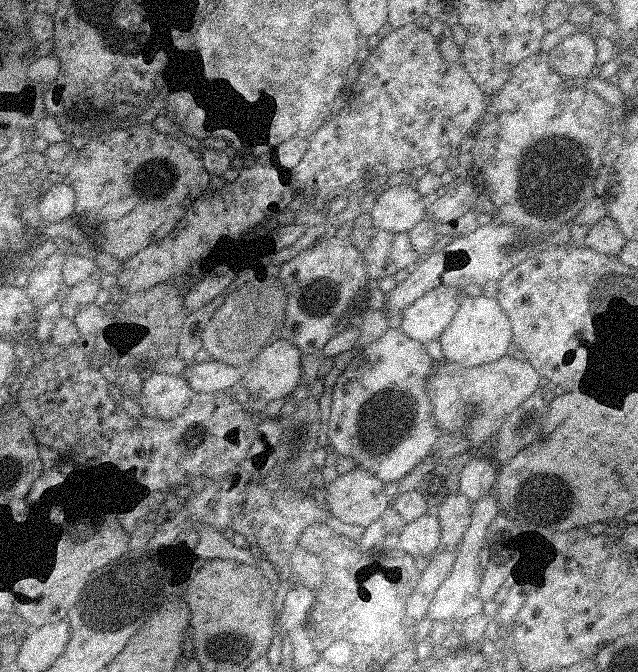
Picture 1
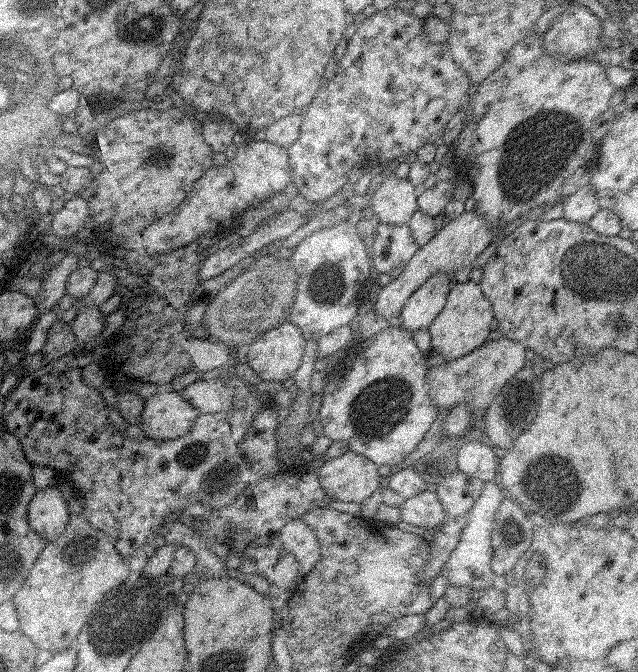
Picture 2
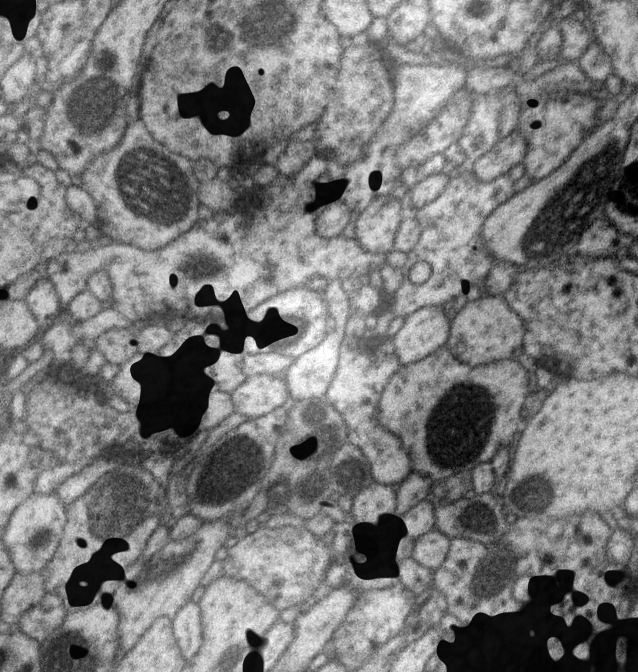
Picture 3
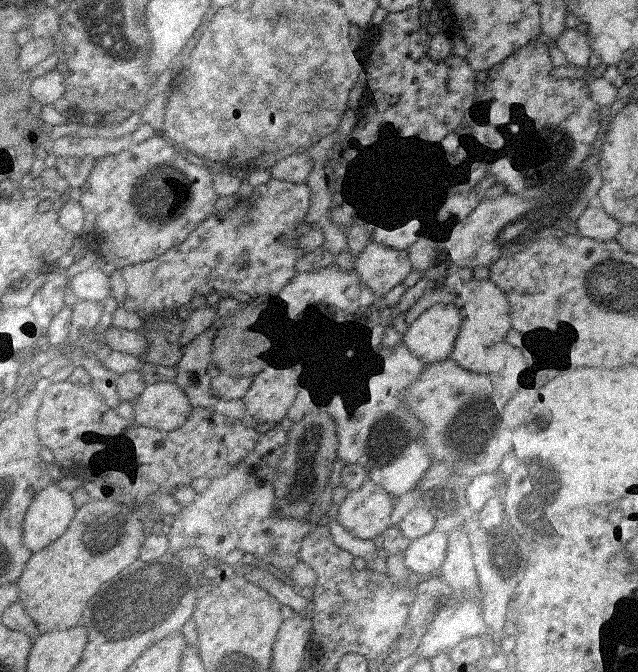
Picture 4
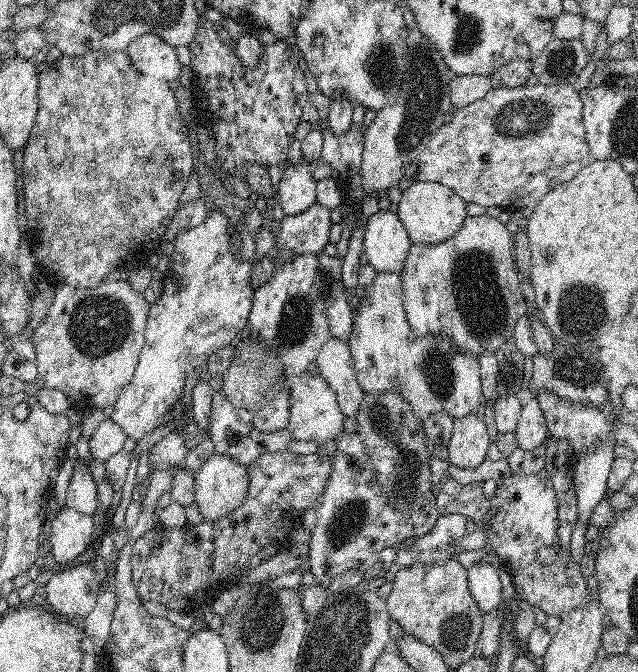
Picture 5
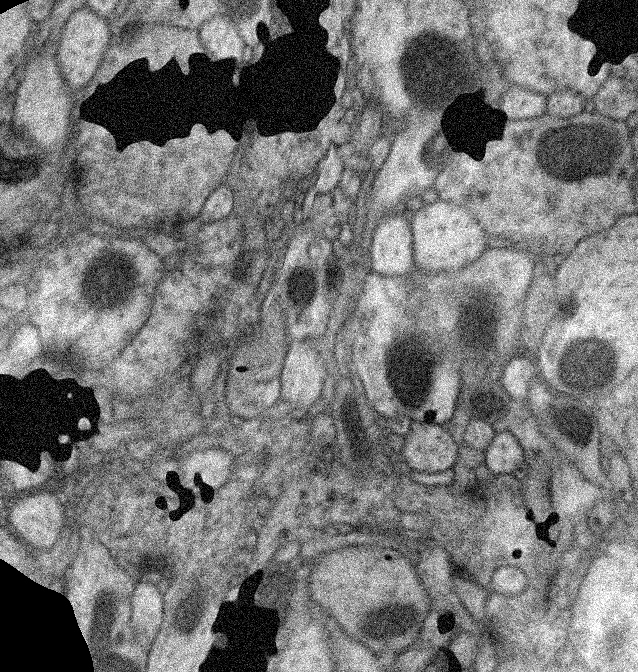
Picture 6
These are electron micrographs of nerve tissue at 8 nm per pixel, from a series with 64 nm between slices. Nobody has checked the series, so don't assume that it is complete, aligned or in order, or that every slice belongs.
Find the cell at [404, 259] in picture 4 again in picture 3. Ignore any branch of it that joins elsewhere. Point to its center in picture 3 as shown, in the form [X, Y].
[225, 269]

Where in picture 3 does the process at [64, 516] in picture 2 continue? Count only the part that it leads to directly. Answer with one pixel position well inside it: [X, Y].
[34, 537]

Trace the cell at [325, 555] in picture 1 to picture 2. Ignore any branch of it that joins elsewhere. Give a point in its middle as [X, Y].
[368, 581]

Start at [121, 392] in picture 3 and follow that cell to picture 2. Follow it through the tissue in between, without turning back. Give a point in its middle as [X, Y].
[168, 418]

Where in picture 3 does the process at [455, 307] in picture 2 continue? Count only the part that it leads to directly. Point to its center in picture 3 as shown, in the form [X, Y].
[485, 331]

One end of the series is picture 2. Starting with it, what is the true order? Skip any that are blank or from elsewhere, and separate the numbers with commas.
2, 1, 6, 4, 5, 3

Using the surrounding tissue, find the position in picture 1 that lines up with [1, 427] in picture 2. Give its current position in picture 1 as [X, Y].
[11, 411]

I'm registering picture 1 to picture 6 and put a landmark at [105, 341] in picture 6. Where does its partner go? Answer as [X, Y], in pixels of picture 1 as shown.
[130, 233]

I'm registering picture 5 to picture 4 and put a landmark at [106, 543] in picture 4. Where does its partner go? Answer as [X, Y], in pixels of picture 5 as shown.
[269, 636]

